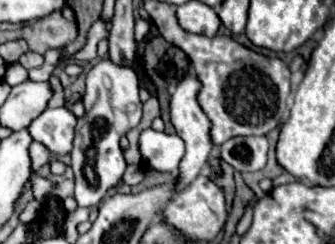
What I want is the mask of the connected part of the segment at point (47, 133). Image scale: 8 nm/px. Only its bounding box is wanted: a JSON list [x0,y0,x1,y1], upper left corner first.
[28,107,76,157]

